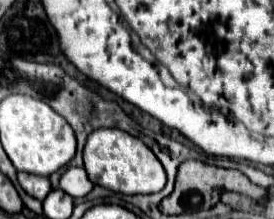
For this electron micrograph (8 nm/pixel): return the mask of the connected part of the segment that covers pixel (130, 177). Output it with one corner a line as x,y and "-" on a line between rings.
100,128
90,132
84,146
84,168
92,184
120,194
154,194
166,184
166,172
152,150
140,140
118,128

